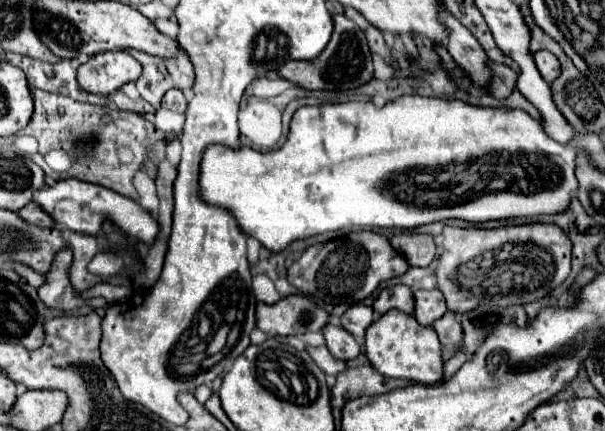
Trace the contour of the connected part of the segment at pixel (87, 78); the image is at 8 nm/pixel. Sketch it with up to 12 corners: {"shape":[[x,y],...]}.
{"shape":[[123,50],[95,54],[77,70],[85,92],[109,96],[141,76]]}

